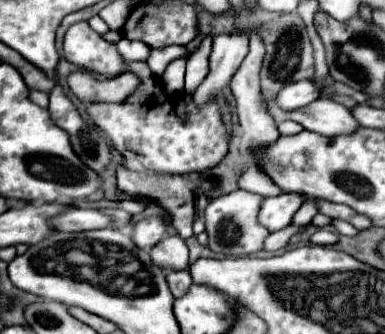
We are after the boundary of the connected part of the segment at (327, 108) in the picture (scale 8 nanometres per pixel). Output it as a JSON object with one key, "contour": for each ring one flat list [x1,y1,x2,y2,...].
{"contour":[[319,98,313,104,291,112,279,108,275,100,265,100,265,106,277,124,283,120,293,120,305,130,317,132,321,136,337,136,343,132,355,132,359,128,351,110,331,98]]}

